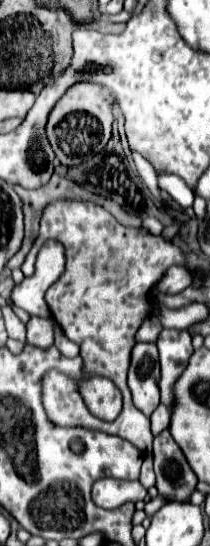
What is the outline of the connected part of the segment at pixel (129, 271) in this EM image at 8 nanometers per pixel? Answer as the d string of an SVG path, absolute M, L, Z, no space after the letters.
M59 198L47 204L41 216L39 236L27 254L21 270L25 276L33 274L35 258L41 244L49 238L63 242L67 254L67 266L61 278L51 284L45 292L45 302L53 320L61 326L65 336L79 342L81 358L85 362L87 374L97 374L111 378L123 394L123 410L113 422L105 422L93 416L83 404L79 392L71 378L50 370L43 377L43 406L57 426L81 426L89 430L101 430L129 440L139 450L149 452L153 434L149 418L139 412L131 402L131 392L127 388L127 370L131 364L131 348L137 344L135 334L139 326L153 314L155 300L153 288L159 284L167 268L187 266L187 258L179 246L165 240L163 236L153 236L145 228L121 226L111 212L101 204L91 200L69 200Z

